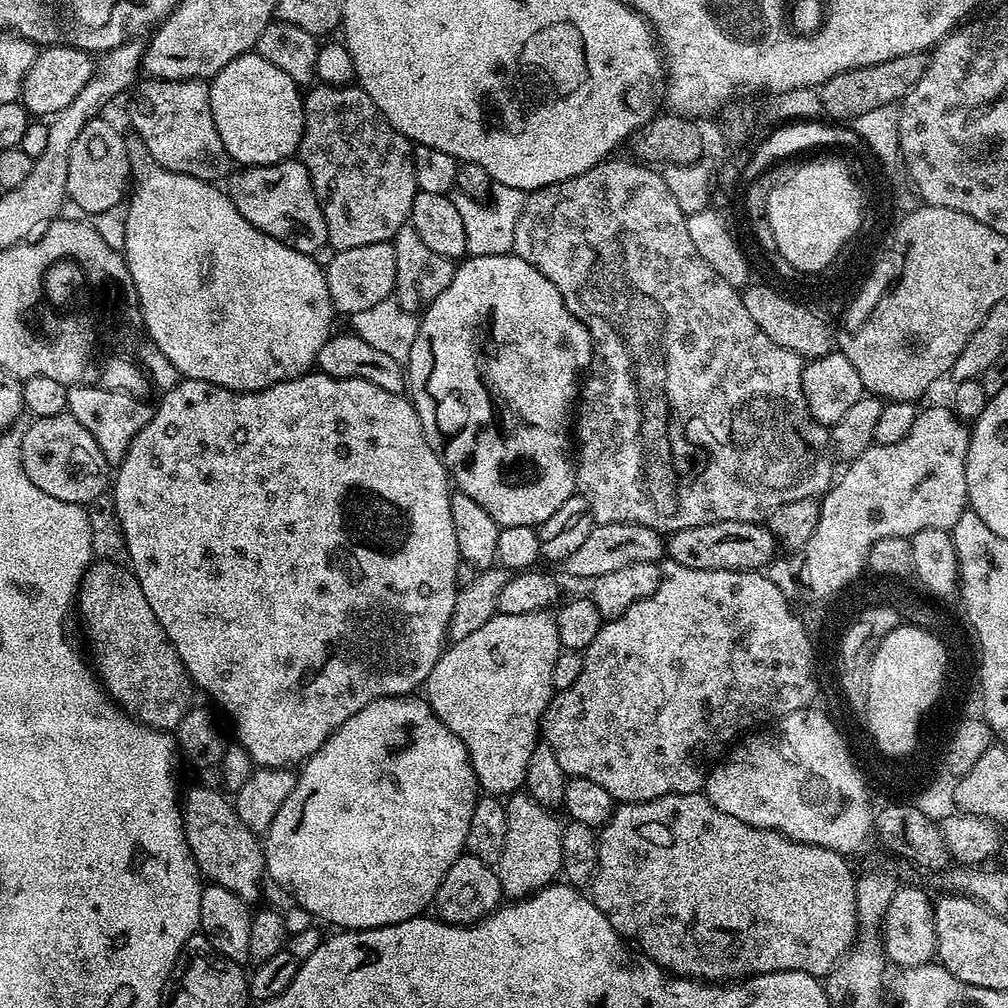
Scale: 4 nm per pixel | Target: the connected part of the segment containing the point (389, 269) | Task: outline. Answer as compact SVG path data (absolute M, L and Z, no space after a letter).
M370 242L370 246L339 249L335 255L336 257L326 264L324 277L330 290L333 309L337 313L345 312L351 317L362 310L370 310L370 306L389 299L395 293L398 269L392 243Z

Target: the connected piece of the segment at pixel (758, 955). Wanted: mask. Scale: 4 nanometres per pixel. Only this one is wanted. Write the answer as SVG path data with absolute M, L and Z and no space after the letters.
M700 792L663 796L641 804L621 803L599 829L596 838L596 869L590 881L590 899L594 906L598 906L598 910L602 910L602 914L606 914L610 926L614 926L619 936L623 936L629 945L635 946L648 959L674 976L701 982L739 982L749 976L761 976L767 972L805 972L817 978L827 978L858 939L856 876L844 860L847 859L843 852L804 844L780 832L747 825L746 822L723 813Z

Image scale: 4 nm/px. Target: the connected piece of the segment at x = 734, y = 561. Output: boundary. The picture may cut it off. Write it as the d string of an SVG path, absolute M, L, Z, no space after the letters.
M718 522L706 526L694 526L671 533L666 540L666 556L678 568L702 570L738 570L755 572L767 569L767 564L778 553L776 539L771 530L760 522Z

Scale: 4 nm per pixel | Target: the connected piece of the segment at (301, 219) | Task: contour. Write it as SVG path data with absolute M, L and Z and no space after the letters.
M299 159L266 166L244 166L236 171L231 173L226 191L234 206L238 206L238 214L242 214L250 226L262 230L262 234L270 234L270 238L278 238L278 242L299 252L316 254L320 247L328 244L326 218L314 194L310 174Z

